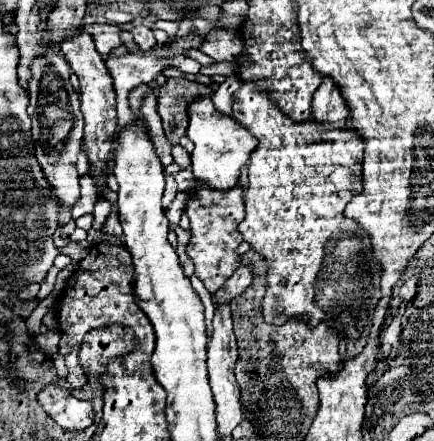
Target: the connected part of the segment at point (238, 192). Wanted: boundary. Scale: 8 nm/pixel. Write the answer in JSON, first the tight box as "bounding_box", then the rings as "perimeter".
{"bounding_box":[186,182,244,294],"perimeter":[[[198,182],[198,196],[188,200],[186,214],[190,218],[190,232],[192,232],[186,252],[194,262],[196,276],[204,282],[208,292],[214,294],[226,282],[226,278],[240,266],[240,254],[236,252],[236,248],[244,240],[238,230],[238,224],[244,220],[242,188],[234,186],[232,190],[216,192]]]}

